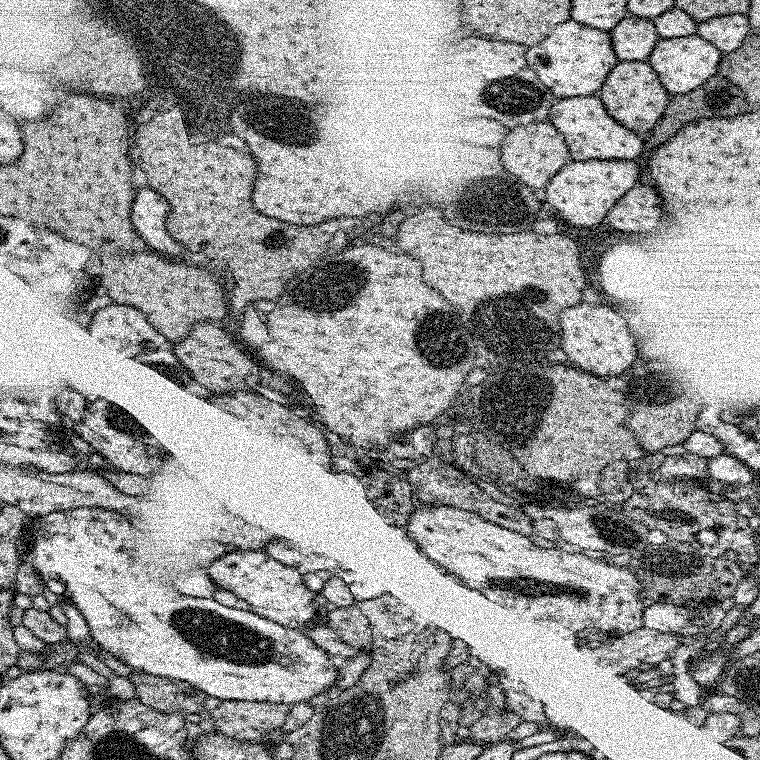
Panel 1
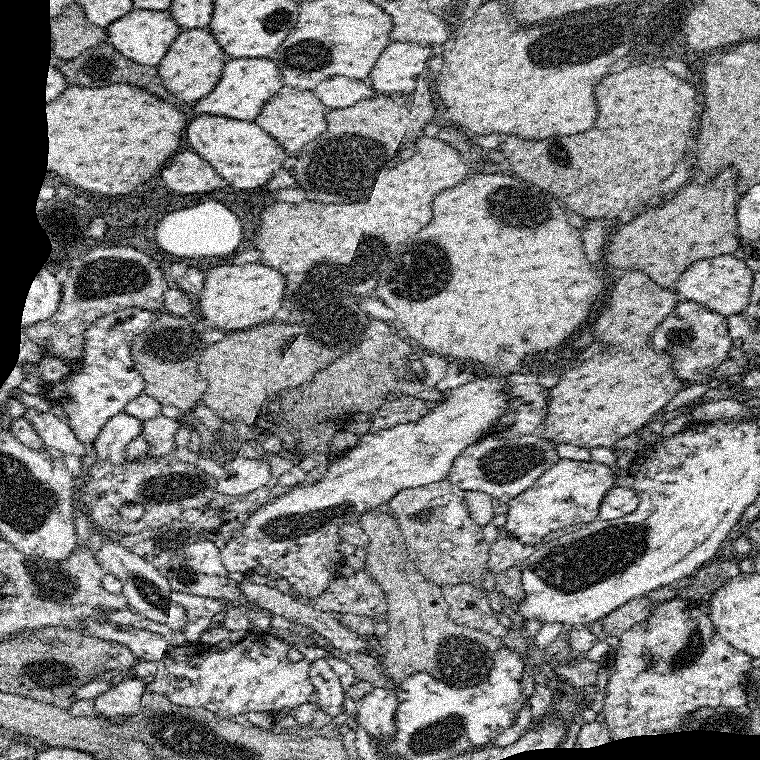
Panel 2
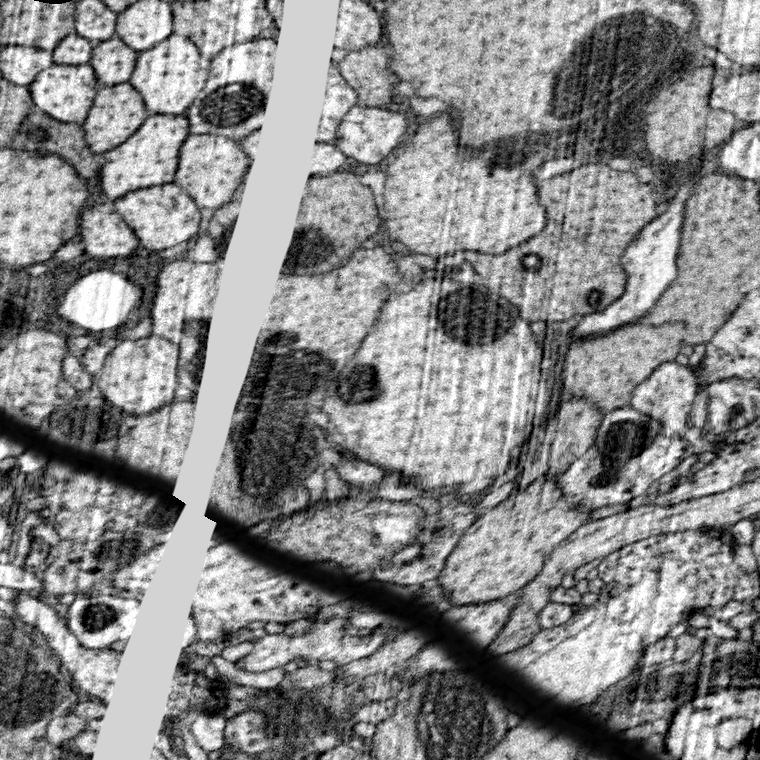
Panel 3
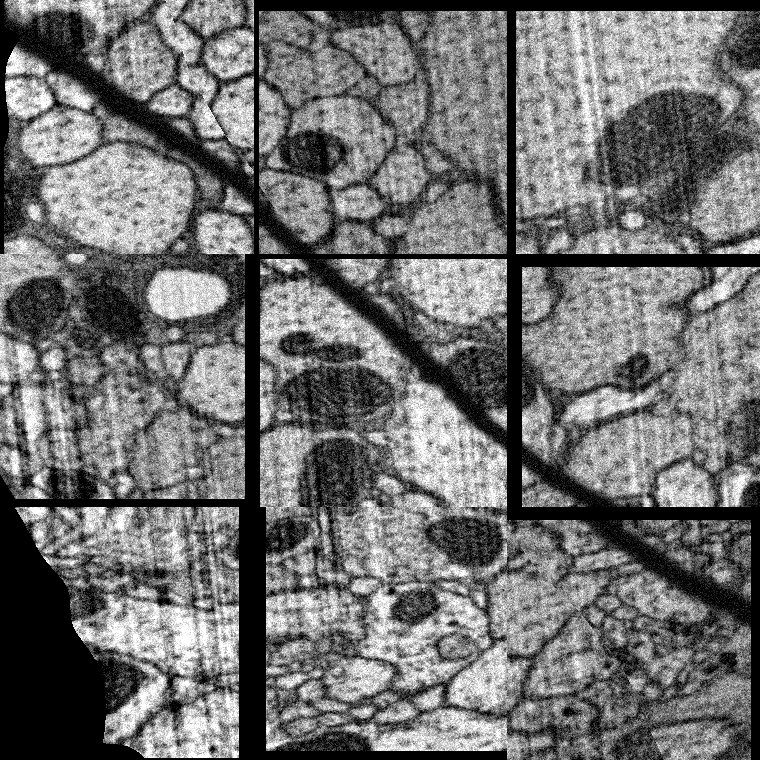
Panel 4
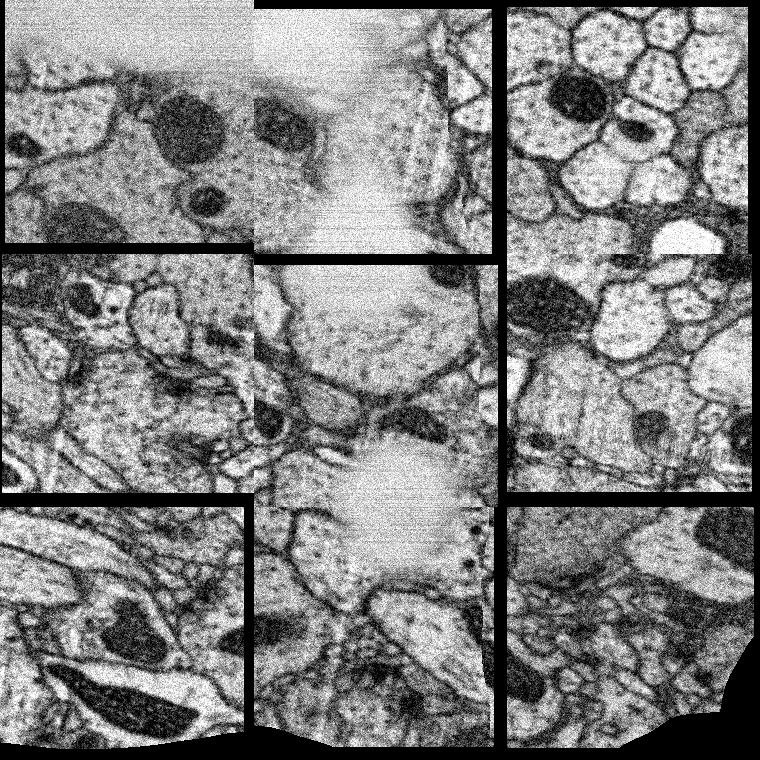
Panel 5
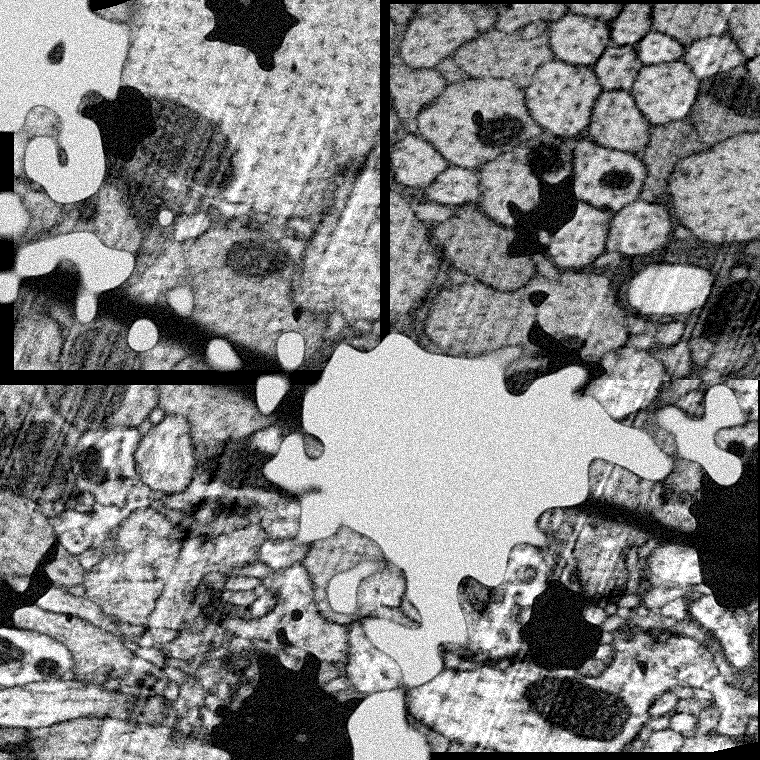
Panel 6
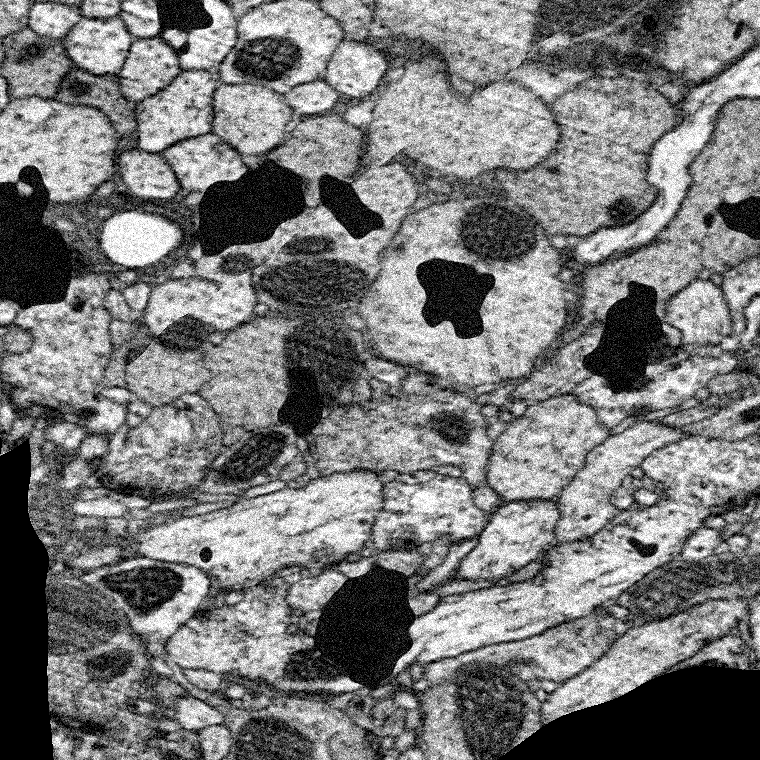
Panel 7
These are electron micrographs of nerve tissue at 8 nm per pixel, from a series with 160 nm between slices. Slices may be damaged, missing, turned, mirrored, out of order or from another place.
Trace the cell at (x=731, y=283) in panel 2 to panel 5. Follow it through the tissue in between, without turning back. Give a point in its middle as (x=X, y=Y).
(x=154, y=319)

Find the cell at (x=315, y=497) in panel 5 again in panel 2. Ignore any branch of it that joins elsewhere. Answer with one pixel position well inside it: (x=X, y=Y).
(x=597, y=403)

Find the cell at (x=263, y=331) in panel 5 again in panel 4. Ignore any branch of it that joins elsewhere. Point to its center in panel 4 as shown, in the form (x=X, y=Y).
(x=606, y=403)

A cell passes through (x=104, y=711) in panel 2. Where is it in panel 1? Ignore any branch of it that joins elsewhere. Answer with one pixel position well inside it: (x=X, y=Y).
(x=720, y=726)

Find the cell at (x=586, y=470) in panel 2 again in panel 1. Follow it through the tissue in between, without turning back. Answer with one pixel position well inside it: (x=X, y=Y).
(x=275, y=592)

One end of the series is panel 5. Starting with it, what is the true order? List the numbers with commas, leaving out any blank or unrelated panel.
5, 6, 4, 7, 3, 1, 2

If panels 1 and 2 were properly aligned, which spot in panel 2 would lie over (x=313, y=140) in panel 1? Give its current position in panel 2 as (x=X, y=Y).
(x=528, y=69)

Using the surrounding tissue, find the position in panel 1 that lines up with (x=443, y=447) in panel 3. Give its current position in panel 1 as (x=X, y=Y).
(x=376, y=407)

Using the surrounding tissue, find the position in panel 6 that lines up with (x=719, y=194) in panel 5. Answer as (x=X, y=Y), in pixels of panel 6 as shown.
(x=702, y=228)

